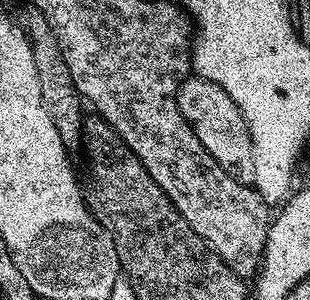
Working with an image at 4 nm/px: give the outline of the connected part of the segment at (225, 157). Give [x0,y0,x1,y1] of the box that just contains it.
[176,74,254,185]

